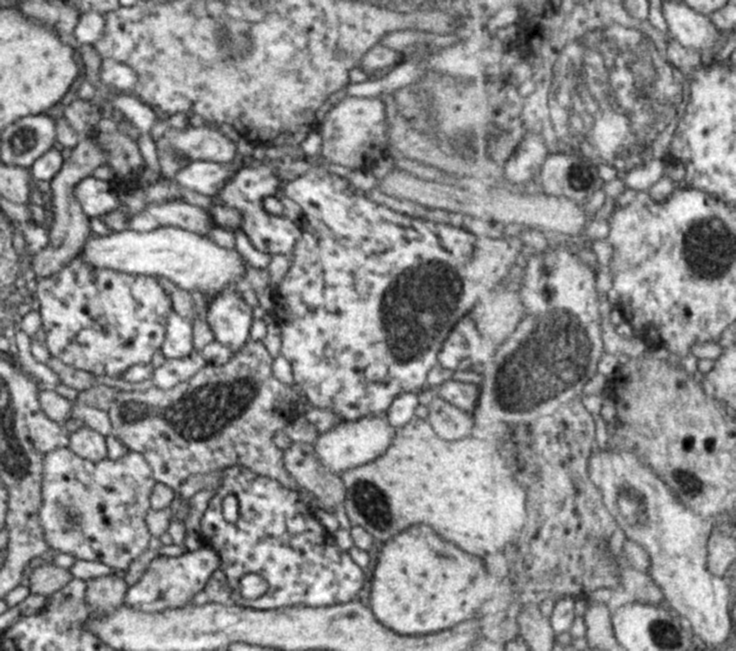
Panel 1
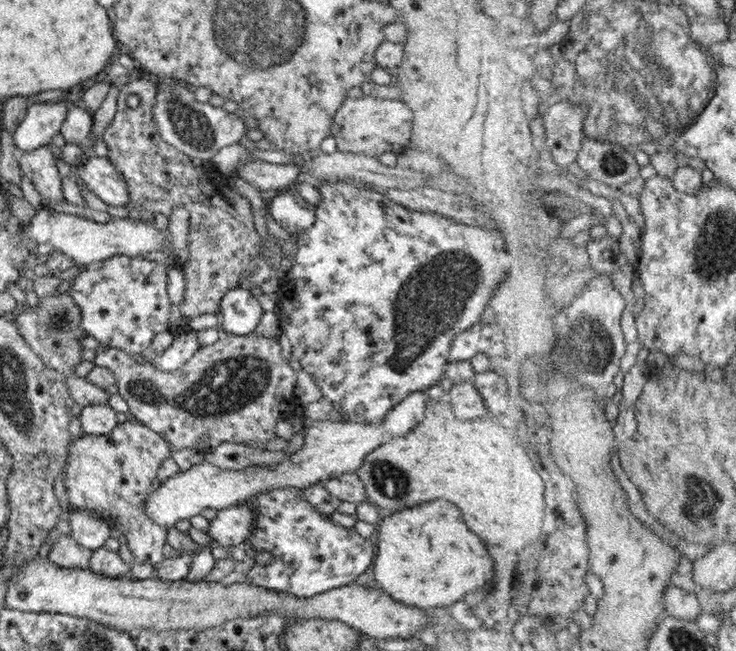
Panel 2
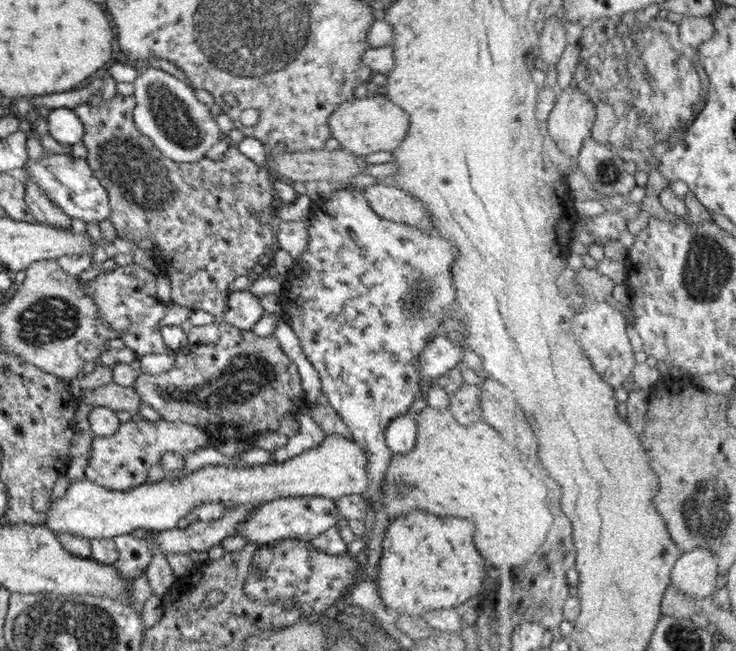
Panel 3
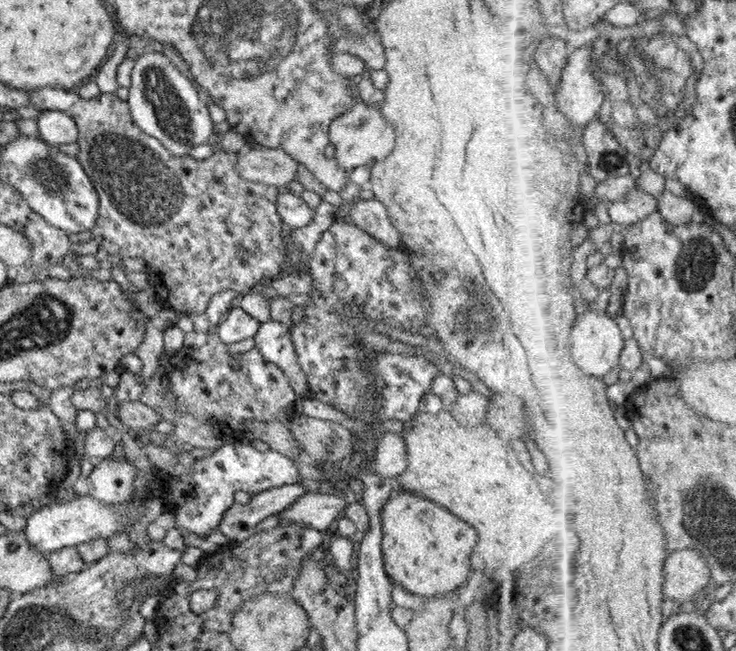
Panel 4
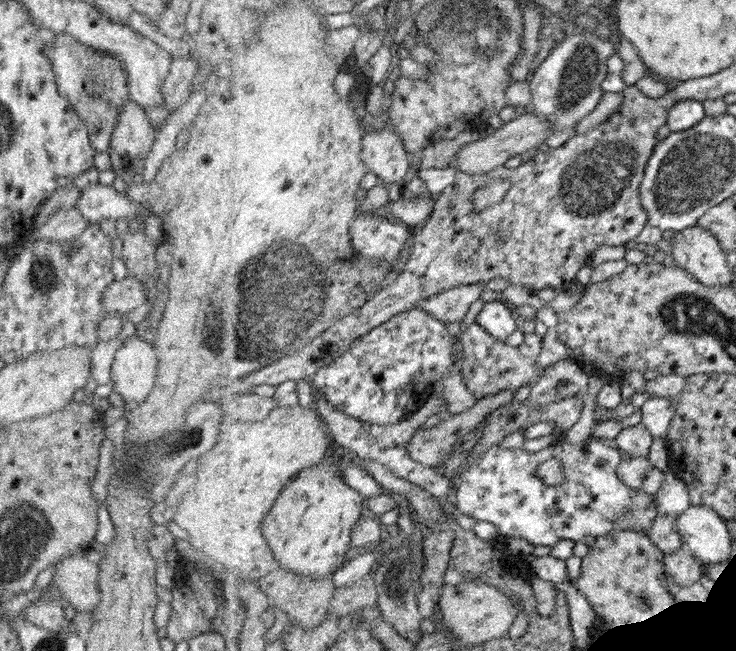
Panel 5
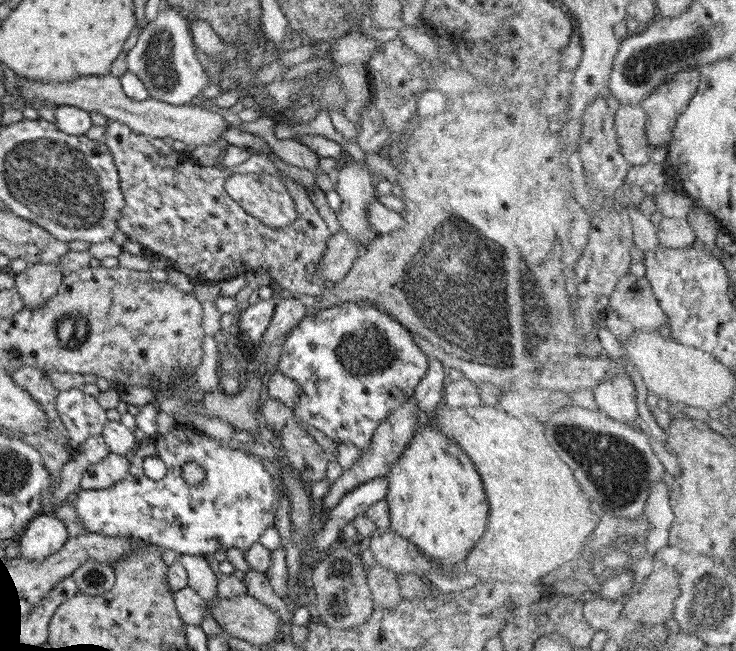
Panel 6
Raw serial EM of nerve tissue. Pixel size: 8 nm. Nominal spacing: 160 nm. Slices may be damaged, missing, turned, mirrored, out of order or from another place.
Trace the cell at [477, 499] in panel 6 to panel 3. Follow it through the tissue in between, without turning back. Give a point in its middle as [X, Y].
[426, 564]

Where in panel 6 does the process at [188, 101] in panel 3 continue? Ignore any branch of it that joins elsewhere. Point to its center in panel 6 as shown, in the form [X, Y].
[164, 58]

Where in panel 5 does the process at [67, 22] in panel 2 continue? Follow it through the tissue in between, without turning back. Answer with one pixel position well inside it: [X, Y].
[687, 28]

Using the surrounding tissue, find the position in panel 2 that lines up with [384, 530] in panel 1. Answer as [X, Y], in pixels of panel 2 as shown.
[395, 508]

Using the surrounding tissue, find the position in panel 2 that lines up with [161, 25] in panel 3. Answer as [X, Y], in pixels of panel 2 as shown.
[164, 19]

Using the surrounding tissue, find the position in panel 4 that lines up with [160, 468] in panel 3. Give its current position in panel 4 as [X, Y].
[155, 478]

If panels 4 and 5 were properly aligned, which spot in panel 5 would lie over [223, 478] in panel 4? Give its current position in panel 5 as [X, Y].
[508, 474]

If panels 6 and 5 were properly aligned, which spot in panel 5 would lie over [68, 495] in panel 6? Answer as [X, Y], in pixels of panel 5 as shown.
[692, 498]

